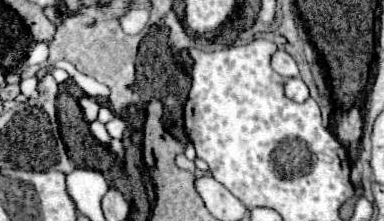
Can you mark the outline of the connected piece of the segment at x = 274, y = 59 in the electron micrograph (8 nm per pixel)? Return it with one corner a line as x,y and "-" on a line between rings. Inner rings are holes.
278,49
272,57
270,57
270,65
272,69
282,75
282,77
296,77
298,75
298,67
296,67
296,61
282,49

